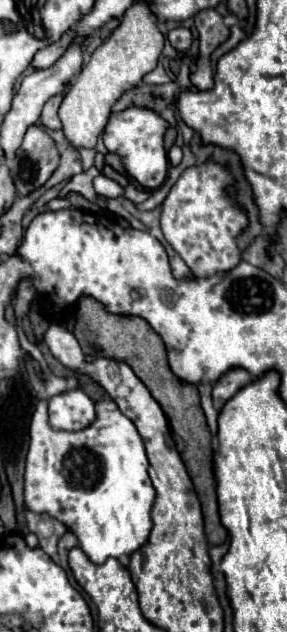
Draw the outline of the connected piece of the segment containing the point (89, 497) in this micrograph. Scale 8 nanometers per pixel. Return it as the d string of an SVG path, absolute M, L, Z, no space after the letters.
M104 394L104 398L94 404L94 408L96 408L96 420L94 420L90 426L86 426L86 428L78 430L78 432L66 432L66 430L54 430L54 428L50 426L50 422L48 422L48 401L40 400L40 402L38 402L38 408L36 408L36 412L34 412L34 416L32 416L32 422L30 422L30 448L28 448L26 472L24 472L24 500L26 500L26 506L28 506L30 510L34 510L34 512L46 512L46 514L54 516L56 520L64 522L64 524L68 526L68 530L72 530L72 532L78 536L80 548L88 554L88 558L90 558L92 562L96 562L96 564L102 564L106 558L112 558L112 556L114 556L114 558L128 556L128 554L132 554L134 550L138 550L142 544L146 544L148 534L150 534L150 528L152 528L150 508L152 508L152 504L154 504L154 488L152 488L152 482L150 482L150 478L148 478L148 458L146 458L144 442L142 442L142 438L140 438L140 434L138 434L134 422L132 422L130 418L126 418L126 416L120 412L120 408L116 406L116 402L114 402L108 394Z

